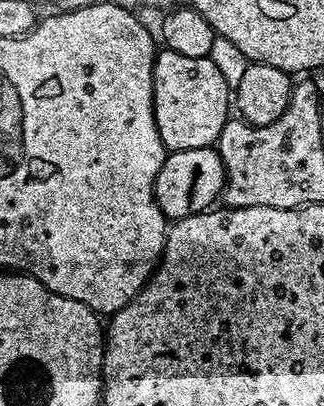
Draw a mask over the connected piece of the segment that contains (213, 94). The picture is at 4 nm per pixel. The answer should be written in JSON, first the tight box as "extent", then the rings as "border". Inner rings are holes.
{"extent":[153,51,233,152],"border":[[[160,51],[154,57],[153,94],[155,121],[161,142],[168,152],[197,150],[218,145],[219,135],[233,108],[233,88],[209,56],[189,58],[186,54]]]}

